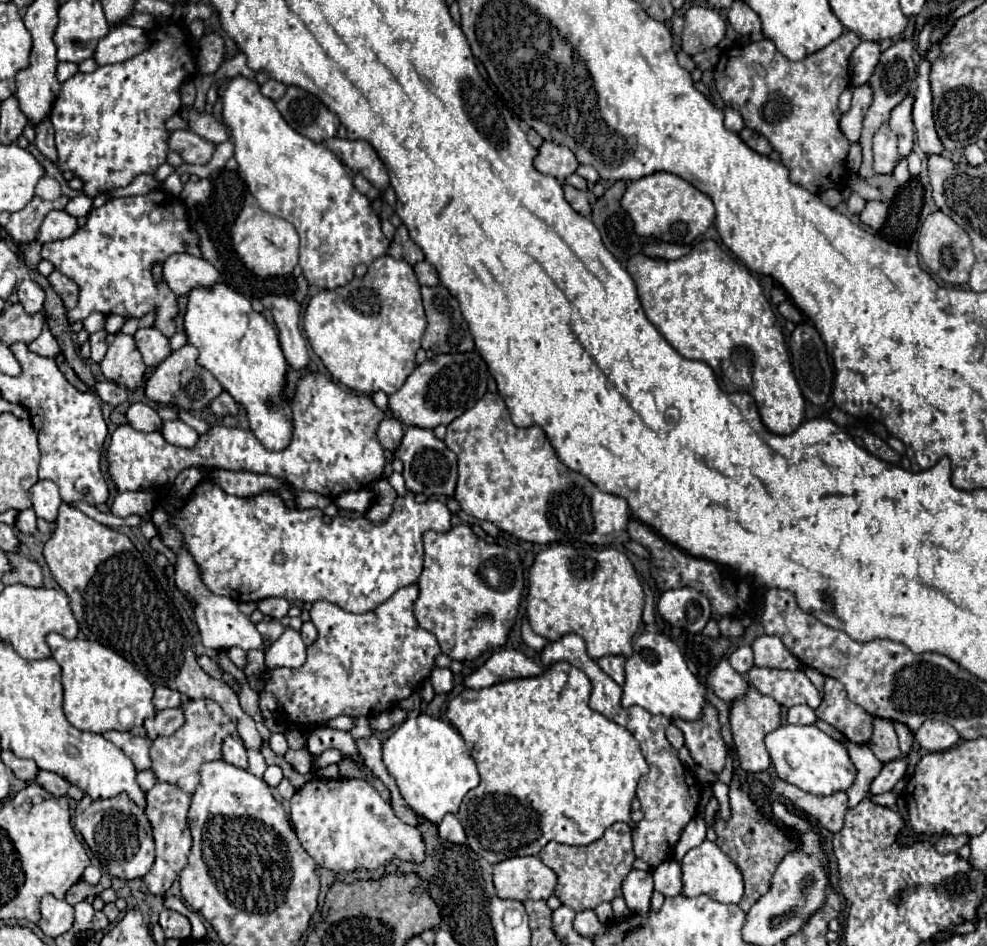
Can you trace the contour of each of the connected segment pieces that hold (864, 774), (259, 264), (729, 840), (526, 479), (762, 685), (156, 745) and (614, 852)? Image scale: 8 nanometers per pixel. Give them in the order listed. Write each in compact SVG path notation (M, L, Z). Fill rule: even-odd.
M843 737L843 743L845 743L847 751L849 751L851 761L853 761L855 767L857 767L857 779L855 779L853 787L847 789L849 807L855 807L861 799L865 799L865 797L869 795L871 781L879 775L883 763L873 755L873 751L871 751L867 745L853 743L853 741L849 741L847 737Z
M247 195L241 213L237 215L235 223L231 225L231 239L235 245L235 251L243 259L243 263L259 277L277 277L277 275L289 275L293 267L297 265L299 257L299 235L295 227L279 217L273 217L259 209L257 201Z
M737 773L733 774L731 783L729 783L729 799L731 799L731 813L733 815L731 815L729 821L721 821L717 817L717 823L713 825L713 829L717 833L717 841L715 843L719 845L719 849L723 849L723 853L727 853L731 857L731 861L735 861L735 865L743 873L745 893L743 893L743 899L739 901L739 907L743 911L749 911L751 905L761 895L767 893L767 889L771 885L771 877L773 877L779 861L791 849L795 849L797 841L785 831L761 817L761 813L751 803L751 799L747 797L747 793L741 789L741 783Z
M485 393L475 407L467 409L467 413L459 415L451 425L447 425L445 445L457 453L459 459L459 479L455 489L455 499L459 501L461 509L481 521L491 521L495 527L503 529L505 533L529 541L529 543L591 543L591 545L615 545L625 543L627 535L627 521L629 521L629 505L625 499L603 493L597 485L593 485L581 473L563 465L549 443L547 435L541 427L515 427L505 401L499 393Z
M753 665L747 671L747 679L759 693L773 697L779 705L785 707L809 705L811 709L817 709L821 703L815 685L805 677L801 669L789 671Z
M185 699L181 707L187 719L185 725L169 737L157 737L151 745L151 759L153 771L159 781L173 783L191 795L199 785L199 765L203 761L221 759L221 743L227 735L237 735L237 727L227 715L223 715L221 707L215 705L213 701Z
M615 823L605 831L601 839L583 847L569 847L551 841L541 849L539 857L547 867L557 873L559 883L555 887L555 895L561 899L563 905L569 905L575 911L595 909L599 903L613 901L621 895L621 885L627 873L633 869L635 853L631 829L627 823Z

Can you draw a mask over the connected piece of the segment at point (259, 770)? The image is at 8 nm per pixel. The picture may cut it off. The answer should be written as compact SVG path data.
M249 749L249 751L247 751L247 757L249 757L249 767L247 767L247 769L249 769L253 775L263 777L263 773L265 773L265 769L267 769L267 763L265 763L263 755L261 755L259 751Z

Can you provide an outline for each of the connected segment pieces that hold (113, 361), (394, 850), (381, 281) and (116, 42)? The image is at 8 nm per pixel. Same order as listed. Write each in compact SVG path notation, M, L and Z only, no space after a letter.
M117 333L115 341L107 349L105 359L101 361L101 373L105 379L127 389L137 389L143 385L145 371L147 365L141 359L133 335Z
M313 779L305 783L291 799L291 821L301 845L315 859L315 863L333 871L353 871L359 867L375 869L379 865L385 865L387 861L393 861L395 857L421 863L425 857L425 843L421 839L421 833L415 827L399 821L391 805L387 805L381 795L363 779Z
M391 255L377 257L363 277L355 277L333 291L317 293L311 297L305 311L305 331L313 351L321 357L335 381L363 395L373 395L375 391L385 391L389 395L403 385L407 375L415 369L415 353L421 347L425 325L427 321L413 267L405 261L393 259Z
M119 25L99 41L95 51L95 61L99 65L123 63L135 57L135 53L141 53L143 49L147 49L147 45L151 45L151 41L147 41L145 29L133 27L133 25Z

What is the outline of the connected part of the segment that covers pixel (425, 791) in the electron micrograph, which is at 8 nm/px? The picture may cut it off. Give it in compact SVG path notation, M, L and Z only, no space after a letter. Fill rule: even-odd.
M425 713L407 717L399 729L383 741L383 763L391 777L395 777L401 797L417 813L439 823L447 813L457 815L461 799L469 789L479 785L479 773L471 759L463 737L447 721L429 717Z

